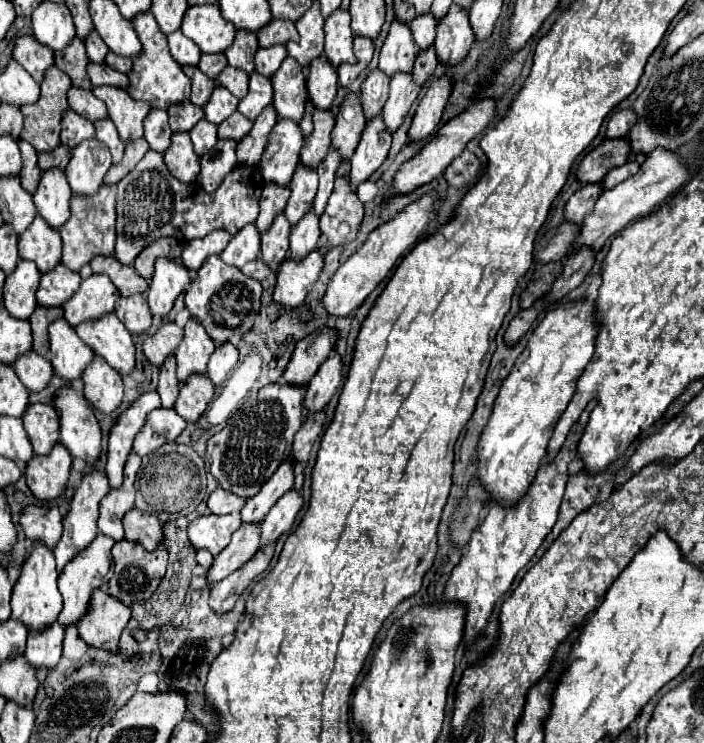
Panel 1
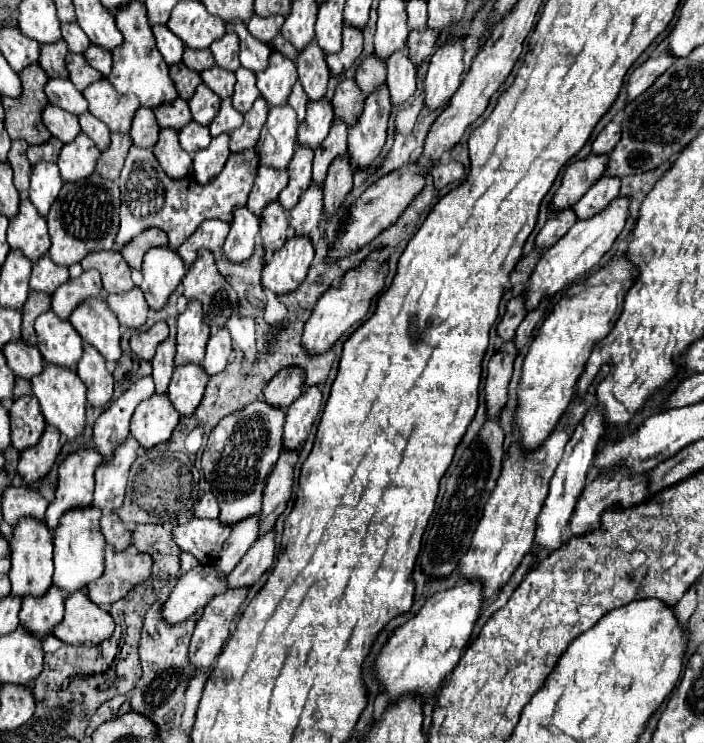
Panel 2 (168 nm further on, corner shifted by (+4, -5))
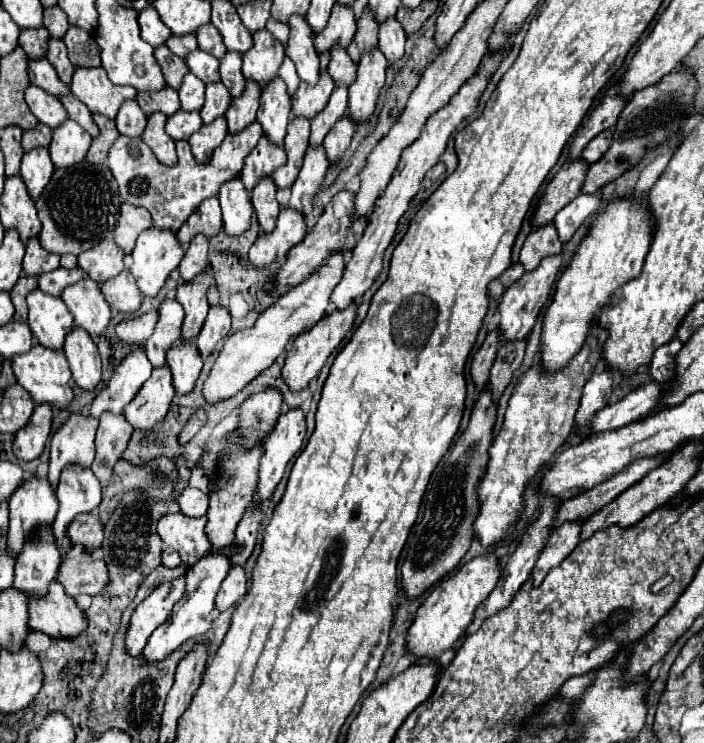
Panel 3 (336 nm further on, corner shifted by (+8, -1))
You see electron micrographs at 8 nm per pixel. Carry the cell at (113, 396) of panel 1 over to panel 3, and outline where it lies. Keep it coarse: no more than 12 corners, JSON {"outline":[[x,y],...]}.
{"outline":[[75,326],[63,352],[81,390],[101,382],[101,356],[89,334]]}

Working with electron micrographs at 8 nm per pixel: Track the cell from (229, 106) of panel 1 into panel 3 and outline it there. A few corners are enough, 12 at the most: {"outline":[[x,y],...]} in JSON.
{"outline":[[189,72],[179,90],[181,110],[201,110],[205,84]]}

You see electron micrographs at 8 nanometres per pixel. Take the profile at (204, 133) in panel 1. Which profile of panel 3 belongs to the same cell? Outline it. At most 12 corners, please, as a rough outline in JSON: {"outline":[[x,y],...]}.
{"outline":[[199,112],[167,118],[173,140],[189,140],[203,126]]}

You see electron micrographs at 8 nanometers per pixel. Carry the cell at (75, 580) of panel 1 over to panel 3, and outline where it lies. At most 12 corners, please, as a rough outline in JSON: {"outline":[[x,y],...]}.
{"outline":[[69,466],[57,488],[53,522],[61,554],[73,548],[67,528],[77,514],[101,504],[91,470]]}

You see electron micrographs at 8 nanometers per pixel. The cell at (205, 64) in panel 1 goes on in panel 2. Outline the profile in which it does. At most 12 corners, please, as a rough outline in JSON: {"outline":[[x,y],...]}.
{"outline":[[185,48],[183,62],[195,70],[207,70],[215,64],[209,48]]}

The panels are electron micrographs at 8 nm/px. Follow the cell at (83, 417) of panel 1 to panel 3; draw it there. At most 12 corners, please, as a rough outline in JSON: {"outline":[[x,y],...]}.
{"outline":[[35,344],[13,358],[37,404],[67,410],[73,374],[63,352]]}

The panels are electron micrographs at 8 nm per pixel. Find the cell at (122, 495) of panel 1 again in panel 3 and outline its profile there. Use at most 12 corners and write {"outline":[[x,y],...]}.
{"outline":[[113,414],[99,418],[95,462],[101,486],[113,476],[133,428]]}

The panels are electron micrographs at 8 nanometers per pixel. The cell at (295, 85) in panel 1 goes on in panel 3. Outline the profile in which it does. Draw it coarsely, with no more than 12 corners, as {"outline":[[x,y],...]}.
{"outline":[[267,30],[253,34],[243,74],[265,86],[283,64],[285,48]]}

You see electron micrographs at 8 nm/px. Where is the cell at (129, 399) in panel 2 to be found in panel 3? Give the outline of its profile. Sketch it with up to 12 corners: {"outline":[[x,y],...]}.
{"outline":[[133,350],[91,404],[91,416],[121,416],[153,366]]}

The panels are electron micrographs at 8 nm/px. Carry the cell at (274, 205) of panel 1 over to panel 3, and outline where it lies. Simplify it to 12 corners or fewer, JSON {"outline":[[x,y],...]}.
{"outline":[[261,142],[245,158],[241,182],[253,192],[257,182],[285,166],[285,150]]}

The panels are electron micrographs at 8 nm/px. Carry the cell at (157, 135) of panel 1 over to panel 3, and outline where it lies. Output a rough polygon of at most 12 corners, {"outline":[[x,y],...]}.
{"outline":[[135,100],[121,106],[115,118],[123,136],[139,138],[147,116]]}

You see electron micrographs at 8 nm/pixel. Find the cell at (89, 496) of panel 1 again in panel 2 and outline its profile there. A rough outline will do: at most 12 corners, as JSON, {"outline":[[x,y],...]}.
{"outline":[[77,448],[59,464],[45,522],[55,532],[65,510],[93,502],[95,448]]}

